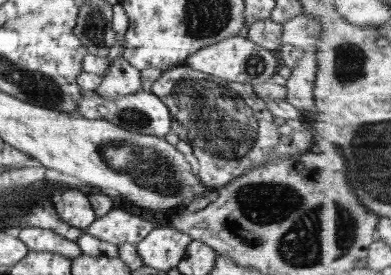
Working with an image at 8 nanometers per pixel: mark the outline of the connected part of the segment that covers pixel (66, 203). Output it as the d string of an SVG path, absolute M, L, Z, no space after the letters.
M69 189L54 198L55 212L65 224L85 231L95 221L87 194L82 190Z

